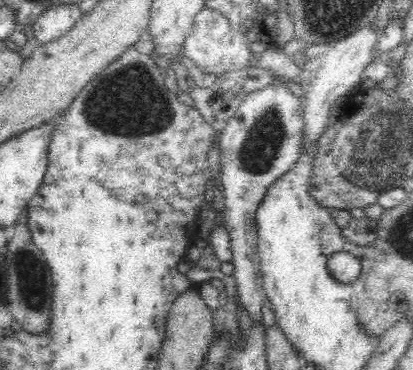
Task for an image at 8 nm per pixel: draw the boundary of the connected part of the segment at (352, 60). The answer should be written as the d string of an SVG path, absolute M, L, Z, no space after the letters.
M373 21L368 25L362 26L349 36L344 36L339 40L328 43L315 43L308 45L303 49L303 55L307 62L301 69L301 84L304 98L302 104L304 107L304 122L306 125L304 140L300 150L300 156L307 154L311 150L311 144L318 144L319 138L327 130L330 108L335 106L336 100L340 96L347 96L356 85L362 82L361 76L365 68L371 64L373 54L375 54L375 44L379 38L379 31L373 27Z

